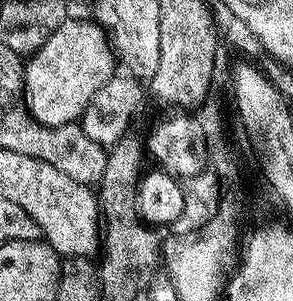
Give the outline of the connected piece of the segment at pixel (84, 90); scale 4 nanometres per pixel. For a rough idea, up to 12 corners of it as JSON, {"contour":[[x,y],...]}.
{"contour":[[67,18],[23,68],[30,116],[80,121],[115,74],[99,24]]}

